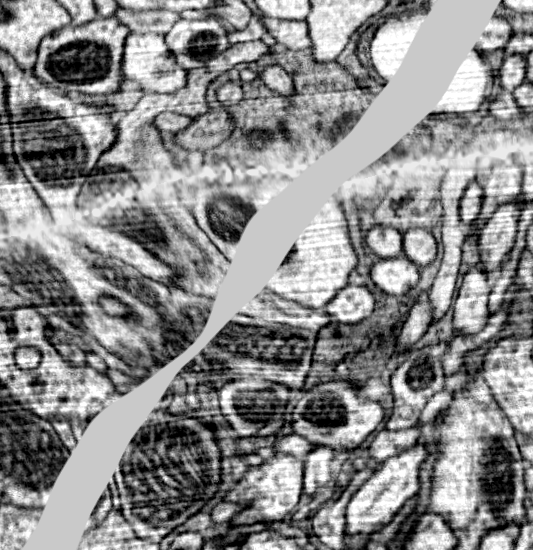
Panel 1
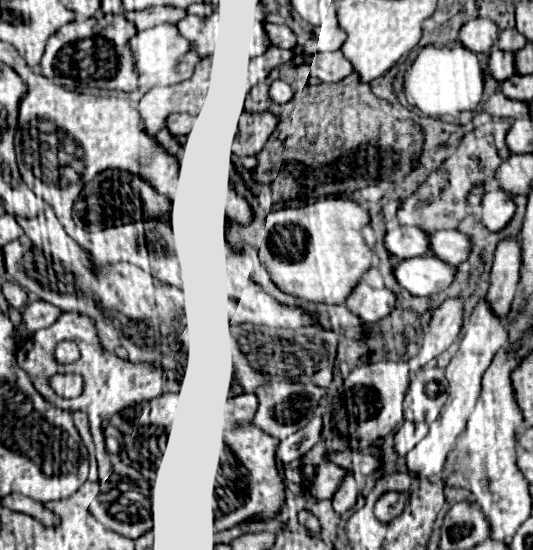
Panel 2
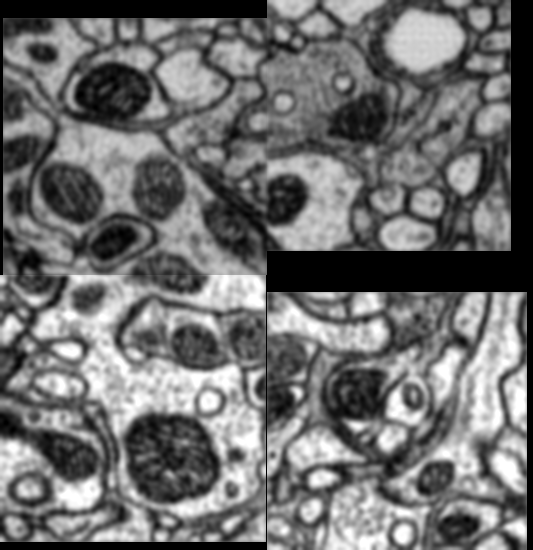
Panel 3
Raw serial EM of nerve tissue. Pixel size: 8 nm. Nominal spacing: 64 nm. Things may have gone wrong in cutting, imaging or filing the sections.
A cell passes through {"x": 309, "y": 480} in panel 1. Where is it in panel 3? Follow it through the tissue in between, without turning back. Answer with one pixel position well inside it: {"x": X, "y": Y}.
{"x": 311, "y": 509}

